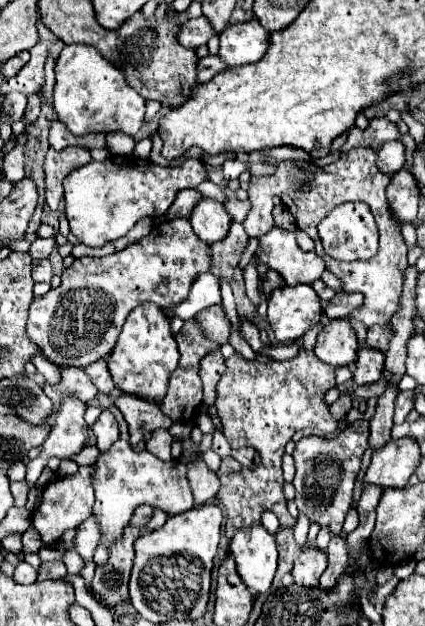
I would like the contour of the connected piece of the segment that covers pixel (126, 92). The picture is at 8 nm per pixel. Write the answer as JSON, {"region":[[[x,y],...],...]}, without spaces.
{"region":[[[66,45],[56,59],[54,71],[54,109],[72,135],[120,131],[134,137],[138,133],[146,111],[144,99],[132,87],[126,87],[122,73],[98,51],[94,51],[94,47]]]}

